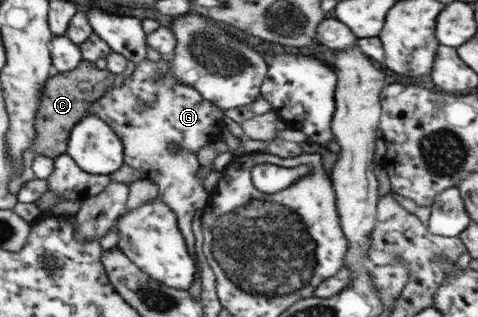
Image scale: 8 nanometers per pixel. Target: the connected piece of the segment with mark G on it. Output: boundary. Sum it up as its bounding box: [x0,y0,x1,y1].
[90,54,223,269]

